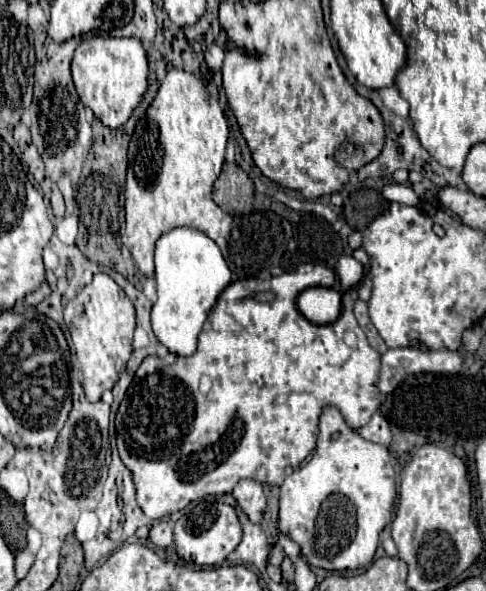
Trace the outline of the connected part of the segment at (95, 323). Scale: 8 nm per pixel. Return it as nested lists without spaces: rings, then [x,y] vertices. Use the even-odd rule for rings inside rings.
[[[95,274],[93,282],[79,290],[79,294],[65,308],[65,322],[75,344],[77,358],[83,372],[83,390],[89,402],[99,402],[105,390],[111,390],[119,378],[119,370],[127,366],[133,351],[135,308],[125,292],[107,274]]]

